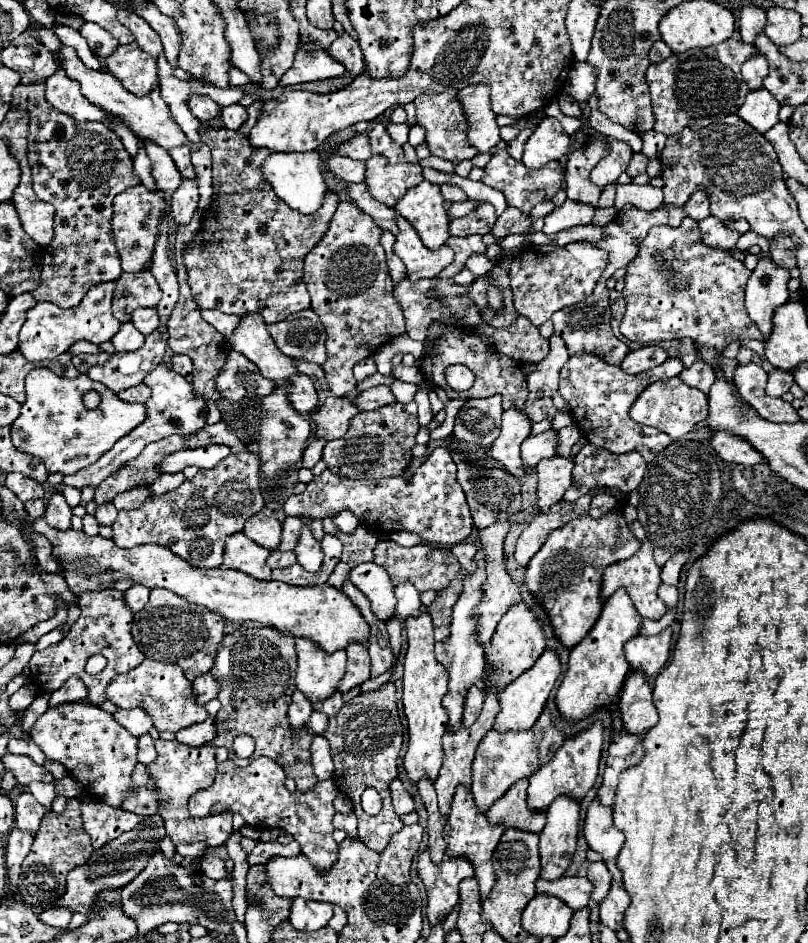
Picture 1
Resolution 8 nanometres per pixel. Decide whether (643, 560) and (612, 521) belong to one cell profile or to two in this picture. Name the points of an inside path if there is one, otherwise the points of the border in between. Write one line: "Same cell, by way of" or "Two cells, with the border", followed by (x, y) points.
Two cells, with the border (604, 601), (601, 596), (601, 590), (605, 568), (609, 564), (631, 558), (642, 546), (642, 540), (638, 540), (632, 534), (628, 527), (629, 524)

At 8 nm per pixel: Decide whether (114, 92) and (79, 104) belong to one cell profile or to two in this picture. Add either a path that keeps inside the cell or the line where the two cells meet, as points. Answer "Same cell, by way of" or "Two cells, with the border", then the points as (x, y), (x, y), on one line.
Two cells, with the border (72, 78), (80, 84), (81, 94), (86, 96), (91, 104), (96, 104), (99, 108), (110, 112), (113, 116), (123, 119)

